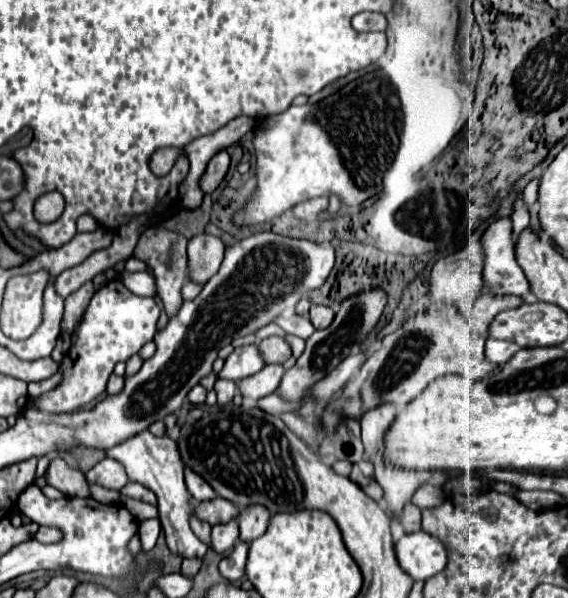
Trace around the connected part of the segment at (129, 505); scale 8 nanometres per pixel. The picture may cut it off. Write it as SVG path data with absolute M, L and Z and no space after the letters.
M121 499L121 503L125 505L125 509L129 509L133 513L133 517L137 521L143 521L143 519L151 519L151 517L157 517L157 507L153 505L147 505L143 501L137 501L137 499Z

